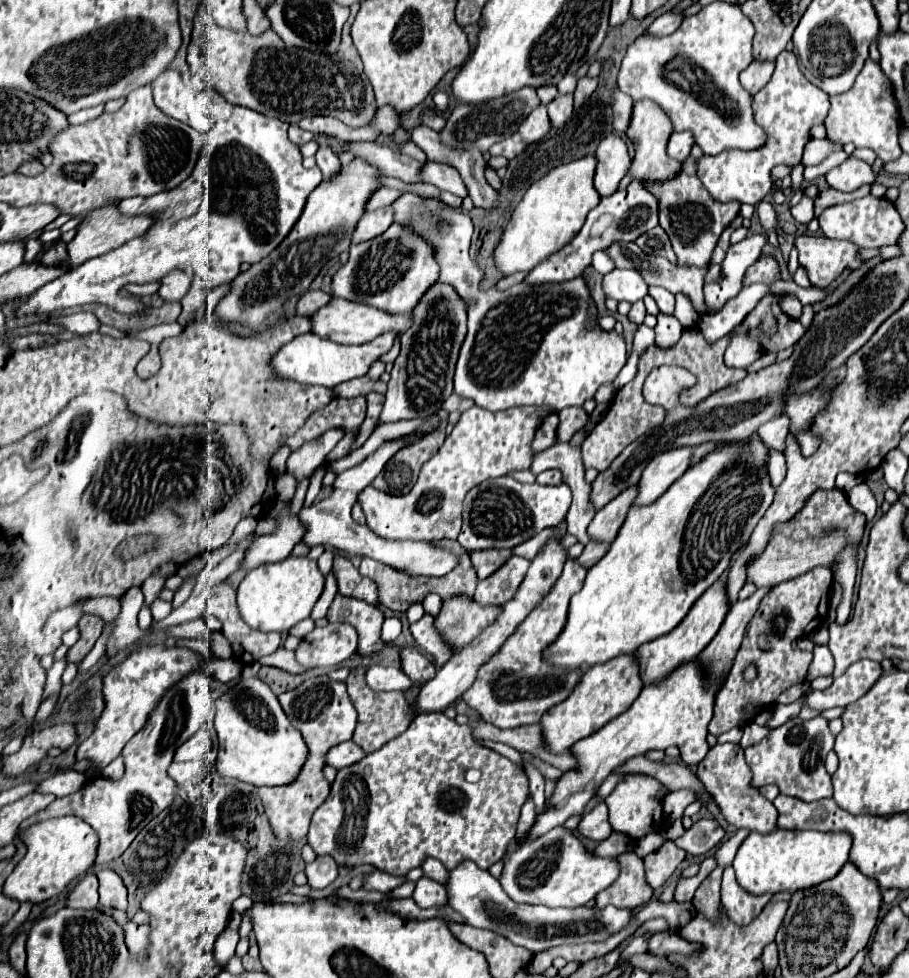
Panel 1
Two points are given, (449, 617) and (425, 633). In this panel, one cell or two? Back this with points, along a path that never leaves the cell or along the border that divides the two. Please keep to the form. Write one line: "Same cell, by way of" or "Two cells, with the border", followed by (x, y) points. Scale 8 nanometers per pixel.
Two cells, with the border (434, 619), (436, 630), (451, 645), (453, 653)

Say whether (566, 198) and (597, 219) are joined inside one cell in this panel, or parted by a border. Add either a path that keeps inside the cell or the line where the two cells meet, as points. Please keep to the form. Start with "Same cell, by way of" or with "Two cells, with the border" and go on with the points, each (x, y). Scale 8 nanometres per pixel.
Two cells, with the border (531, 271), (542, 260), (561, 250), (578, 234), (584, 227), (590, 210), (593, 210), (600, 203), (601, 199)

